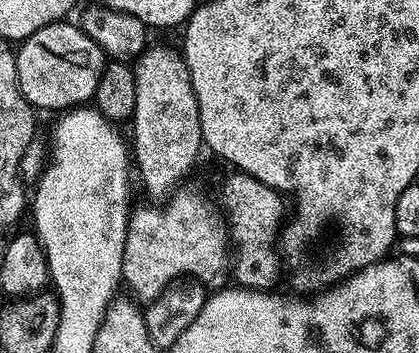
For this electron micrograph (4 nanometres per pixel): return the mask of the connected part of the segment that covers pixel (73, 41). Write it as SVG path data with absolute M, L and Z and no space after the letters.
M61 20L46 28L38 28L16 50L16 79L22 96L37 111L56 110L64 112L69 108L88 104L96 97L98 80L106 65L106 56L86 36L79 25Z

